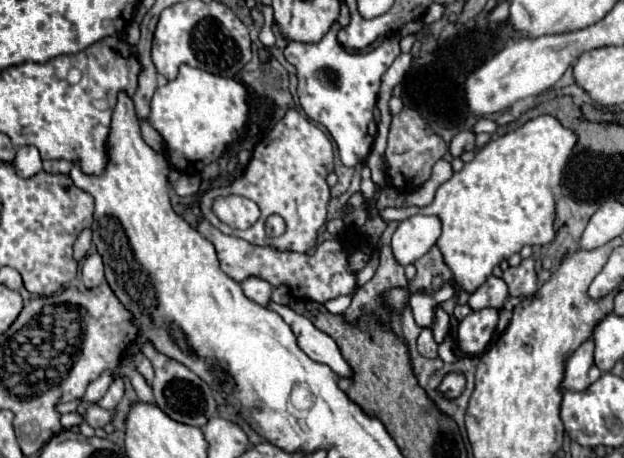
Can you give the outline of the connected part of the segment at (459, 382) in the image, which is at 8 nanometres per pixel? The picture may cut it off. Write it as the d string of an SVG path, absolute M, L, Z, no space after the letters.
M449 372L443 380L441 380L441 384L437 386L437 390L443 394L443 396L447 396L447 398L459 398L461 396L461 392L465 390L465 376L463 376L463 372Z

